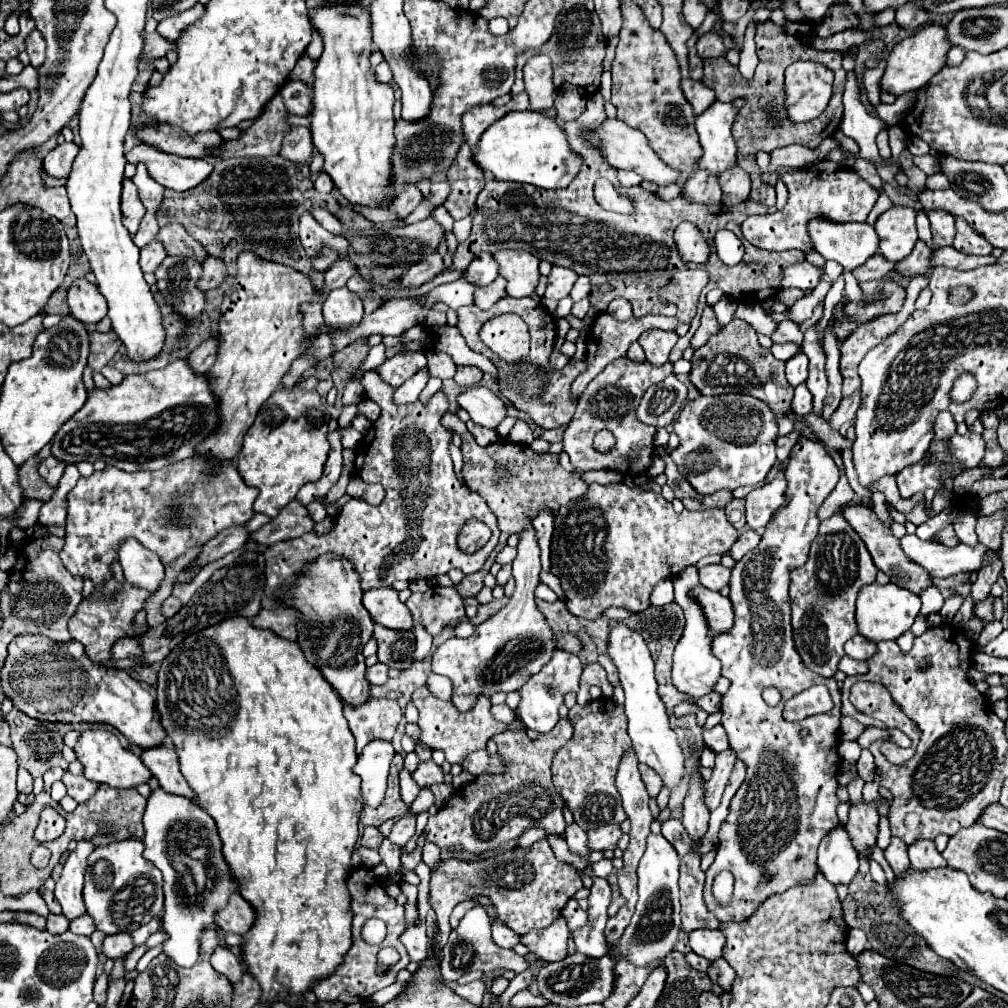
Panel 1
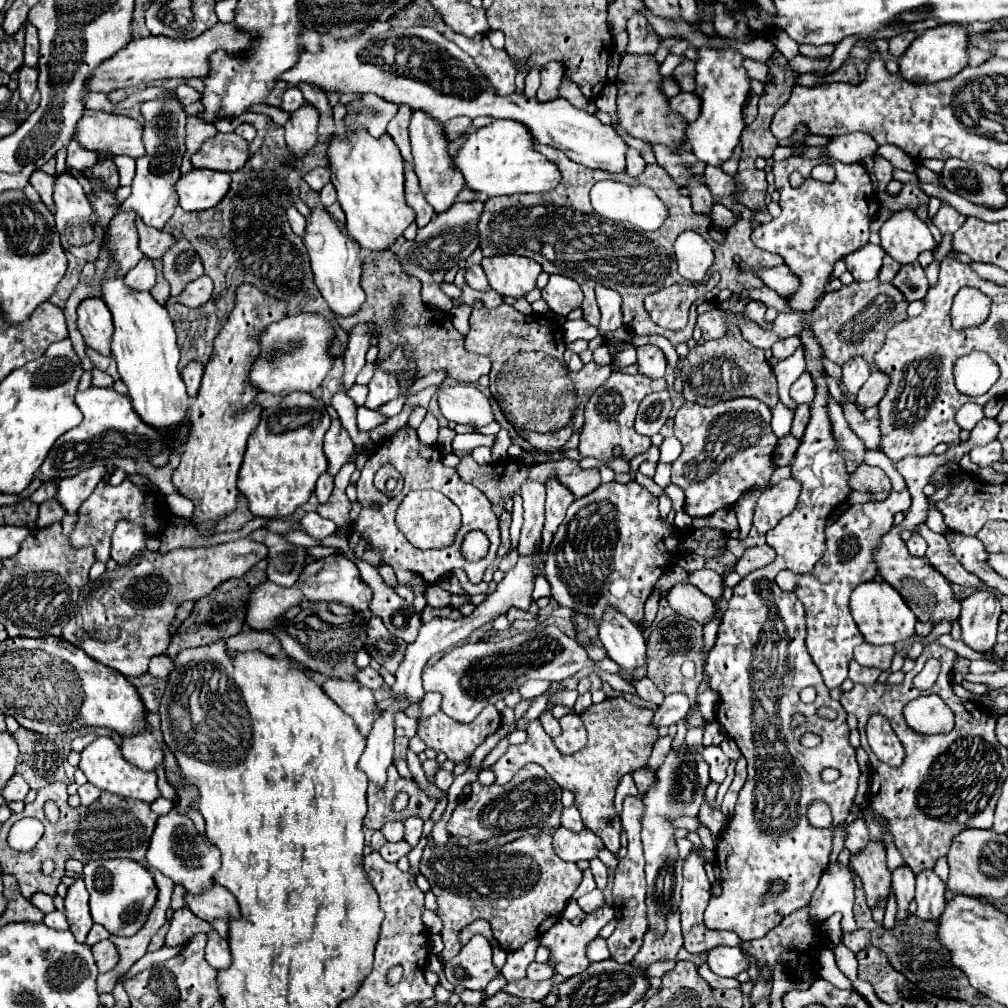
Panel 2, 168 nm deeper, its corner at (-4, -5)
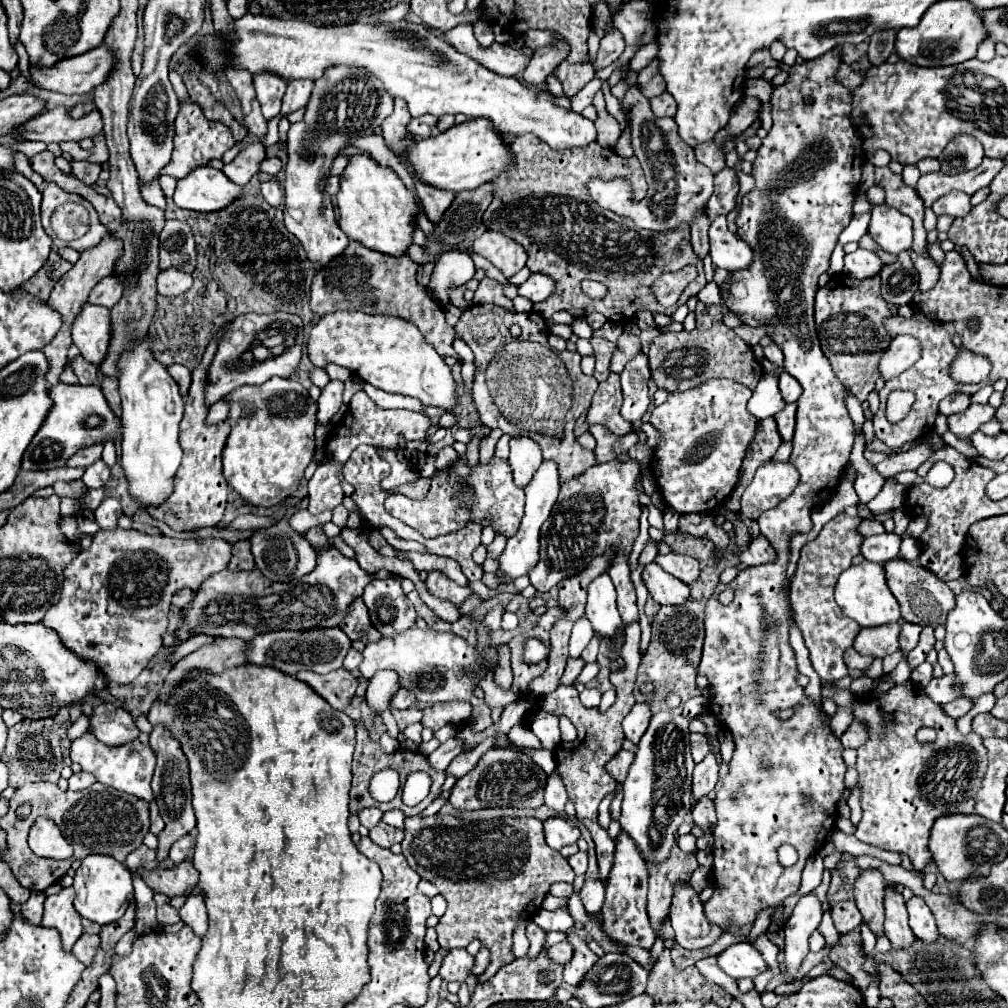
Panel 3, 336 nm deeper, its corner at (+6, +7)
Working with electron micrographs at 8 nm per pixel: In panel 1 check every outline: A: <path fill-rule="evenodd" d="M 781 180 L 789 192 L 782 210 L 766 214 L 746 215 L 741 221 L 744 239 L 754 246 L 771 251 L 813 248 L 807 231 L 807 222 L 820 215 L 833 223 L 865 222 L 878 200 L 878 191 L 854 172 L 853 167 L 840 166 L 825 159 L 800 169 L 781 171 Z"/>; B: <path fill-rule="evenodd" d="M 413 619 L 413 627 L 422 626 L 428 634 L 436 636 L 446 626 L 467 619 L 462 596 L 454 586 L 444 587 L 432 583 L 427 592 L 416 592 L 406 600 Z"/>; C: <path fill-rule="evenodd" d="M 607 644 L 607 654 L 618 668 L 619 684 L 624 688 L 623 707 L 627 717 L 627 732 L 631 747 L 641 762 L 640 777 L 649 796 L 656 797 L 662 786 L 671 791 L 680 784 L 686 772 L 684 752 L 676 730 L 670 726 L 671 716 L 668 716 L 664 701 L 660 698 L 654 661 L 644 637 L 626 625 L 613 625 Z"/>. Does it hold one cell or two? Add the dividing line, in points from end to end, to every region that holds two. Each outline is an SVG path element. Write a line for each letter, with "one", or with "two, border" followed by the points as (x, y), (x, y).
A: one
B: one
C: two, border (641, 763), (649, 765), (657, 773), (662, 785)

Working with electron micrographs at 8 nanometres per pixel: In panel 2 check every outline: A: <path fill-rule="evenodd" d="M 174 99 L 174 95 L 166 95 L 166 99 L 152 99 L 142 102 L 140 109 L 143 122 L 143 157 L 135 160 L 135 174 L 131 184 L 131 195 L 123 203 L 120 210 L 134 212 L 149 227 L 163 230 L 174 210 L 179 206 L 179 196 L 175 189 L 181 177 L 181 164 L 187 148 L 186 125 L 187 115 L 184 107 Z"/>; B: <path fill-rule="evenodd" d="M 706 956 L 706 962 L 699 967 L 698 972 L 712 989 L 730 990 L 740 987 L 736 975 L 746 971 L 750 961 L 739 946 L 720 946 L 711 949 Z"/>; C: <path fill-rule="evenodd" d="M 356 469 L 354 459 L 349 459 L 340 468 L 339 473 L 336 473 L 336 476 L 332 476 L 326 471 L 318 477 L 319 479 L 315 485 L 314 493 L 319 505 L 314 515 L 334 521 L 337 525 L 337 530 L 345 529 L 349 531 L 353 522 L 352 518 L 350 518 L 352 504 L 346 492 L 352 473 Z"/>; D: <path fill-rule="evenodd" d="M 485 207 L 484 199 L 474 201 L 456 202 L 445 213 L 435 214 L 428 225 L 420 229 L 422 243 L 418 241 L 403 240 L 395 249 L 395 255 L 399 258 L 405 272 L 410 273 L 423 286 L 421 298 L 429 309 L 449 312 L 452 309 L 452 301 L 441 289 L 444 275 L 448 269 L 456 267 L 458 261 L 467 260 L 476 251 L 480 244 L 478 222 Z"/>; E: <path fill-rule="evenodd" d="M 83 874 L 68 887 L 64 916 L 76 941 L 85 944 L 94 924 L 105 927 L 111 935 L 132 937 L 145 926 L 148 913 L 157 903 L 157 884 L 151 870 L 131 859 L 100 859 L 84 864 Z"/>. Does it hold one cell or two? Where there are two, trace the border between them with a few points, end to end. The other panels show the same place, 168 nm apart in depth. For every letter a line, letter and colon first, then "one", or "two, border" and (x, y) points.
A: one
B: two, border (706, 962), (720, 976), (735, 978)
C: two, border (335, 476), (327, 500), (319, 505)
D: one
E: two, border (83, 874), (82, 879), (88, 894), (89, 914), (94, 923)

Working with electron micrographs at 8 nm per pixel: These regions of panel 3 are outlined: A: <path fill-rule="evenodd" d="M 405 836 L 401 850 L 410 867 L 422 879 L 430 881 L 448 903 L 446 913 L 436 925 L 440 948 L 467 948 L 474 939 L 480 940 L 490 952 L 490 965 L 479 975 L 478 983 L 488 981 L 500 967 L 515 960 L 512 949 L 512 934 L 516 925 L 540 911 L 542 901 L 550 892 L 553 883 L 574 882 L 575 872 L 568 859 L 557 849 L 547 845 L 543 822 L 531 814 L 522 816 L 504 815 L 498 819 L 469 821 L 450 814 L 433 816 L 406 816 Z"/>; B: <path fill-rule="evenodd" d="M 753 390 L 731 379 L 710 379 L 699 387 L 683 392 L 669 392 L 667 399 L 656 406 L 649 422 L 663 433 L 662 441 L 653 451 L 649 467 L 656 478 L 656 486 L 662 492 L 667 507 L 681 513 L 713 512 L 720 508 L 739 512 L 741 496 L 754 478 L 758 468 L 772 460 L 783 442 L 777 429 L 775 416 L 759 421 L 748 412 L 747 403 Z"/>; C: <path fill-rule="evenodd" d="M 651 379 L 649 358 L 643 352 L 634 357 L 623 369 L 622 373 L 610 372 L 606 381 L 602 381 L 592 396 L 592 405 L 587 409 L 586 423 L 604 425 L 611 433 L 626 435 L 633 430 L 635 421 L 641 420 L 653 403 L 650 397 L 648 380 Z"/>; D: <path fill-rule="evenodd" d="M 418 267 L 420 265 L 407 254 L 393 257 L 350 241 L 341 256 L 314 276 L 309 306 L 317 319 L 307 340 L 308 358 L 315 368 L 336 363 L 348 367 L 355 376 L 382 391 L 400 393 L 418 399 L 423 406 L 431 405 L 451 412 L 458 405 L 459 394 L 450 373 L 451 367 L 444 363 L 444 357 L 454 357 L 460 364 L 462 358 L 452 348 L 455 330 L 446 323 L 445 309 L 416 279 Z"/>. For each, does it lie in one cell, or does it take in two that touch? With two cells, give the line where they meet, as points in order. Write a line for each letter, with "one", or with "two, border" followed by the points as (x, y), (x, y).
A: one
B: two, border (759, 421), (755, 428), (755, 434), (741, 462), (737, 482), (724, 502), (724, 506)
C: two, border (619, 373), (622, 393), (619, 413), (631, 424)
D: two, border (317, 318), (338, 309), (398, 316), (413, 324), (443, 358)

